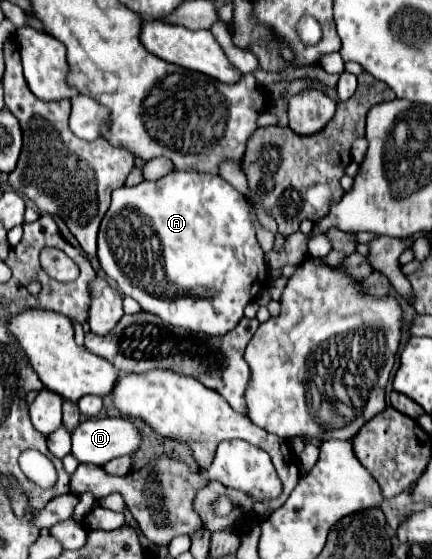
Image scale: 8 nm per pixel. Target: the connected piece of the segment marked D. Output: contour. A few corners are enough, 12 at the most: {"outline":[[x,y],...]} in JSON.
{"outline":[[88,418],[72,434],[80,462],[104,466],[136,452],[128,418]]}

